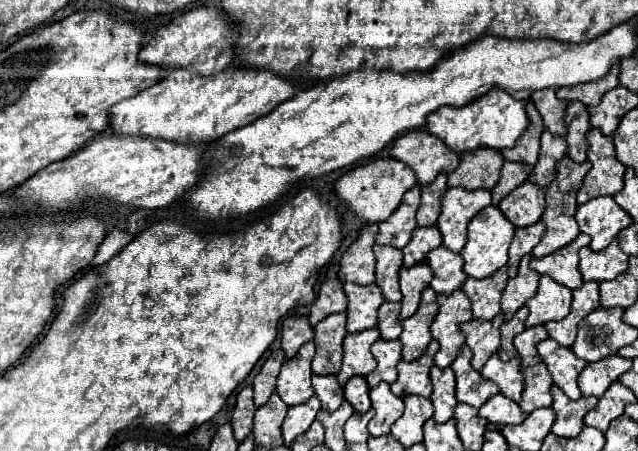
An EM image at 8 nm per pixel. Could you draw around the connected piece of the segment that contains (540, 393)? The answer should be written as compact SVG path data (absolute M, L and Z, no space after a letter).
M544 363L532 365L532 367L522 367L520 369L524 375L524 391L520 399L520 409L524 413L532 413L538 407L550 407L552 405L552 377L546 369Z

